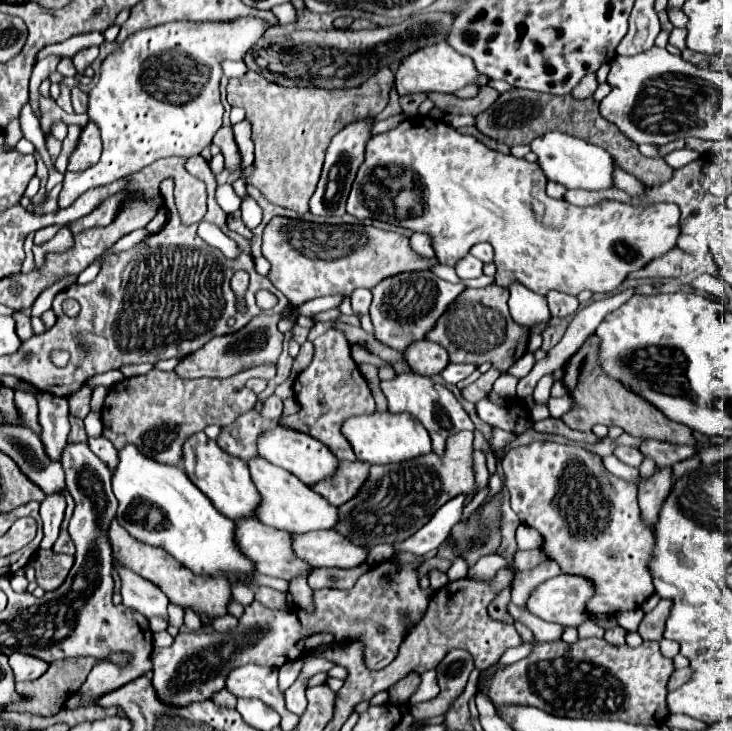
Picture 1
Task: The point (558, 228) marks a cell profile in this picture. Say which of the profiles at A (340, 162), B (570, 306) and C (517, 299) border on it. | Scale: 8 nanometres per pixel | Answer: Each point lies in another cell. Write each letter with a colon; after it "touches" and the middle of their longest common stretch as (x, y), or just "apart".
A: touches (356, 173)
B: touches (561, 291)
C: touches (526, 287)

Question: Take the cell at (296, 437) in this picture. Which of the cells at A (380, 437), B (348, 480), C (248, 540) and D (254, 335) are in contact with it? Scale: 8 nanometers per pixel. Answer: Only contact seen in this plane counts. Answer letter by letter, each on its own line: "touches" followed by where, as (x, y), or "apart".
A: apart
B: touches (327, 476)
C: apart
D: apart

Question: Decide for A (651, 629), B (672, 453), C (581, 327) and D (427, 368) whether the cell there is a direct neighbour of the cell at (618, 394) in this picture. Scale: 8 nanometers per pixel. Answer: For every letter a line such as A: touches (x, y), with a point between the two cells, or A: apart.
A: apart
B: touches (671, 442)
C: touches (580, 345)
D: apart

